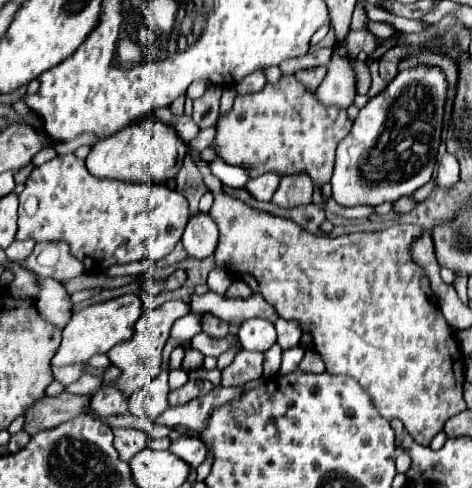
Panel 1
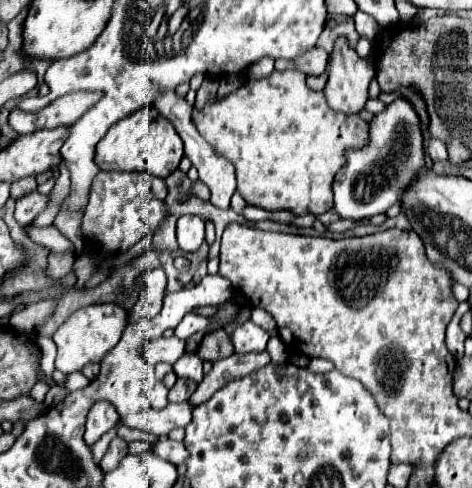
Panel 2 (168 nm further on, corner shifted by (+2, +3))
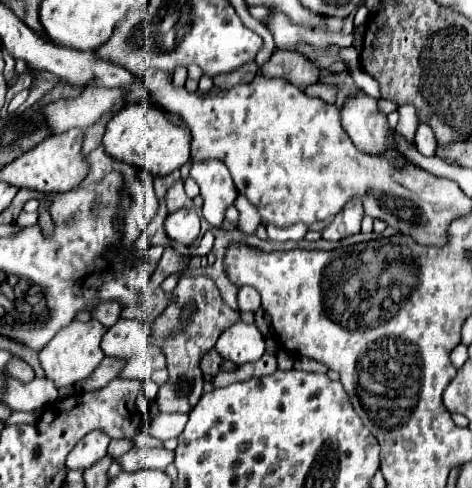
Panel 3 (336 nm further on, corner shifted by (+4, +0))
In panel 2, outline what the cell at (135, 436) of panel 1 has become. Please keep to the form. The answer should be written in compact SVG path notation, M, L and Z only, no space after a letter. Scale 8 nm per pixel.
M114 437L112 443L110 443L110 447L108 447L108 451L106 451L106 455L100 461L100 467L104 471L112 471L114 467L118 467L118 463L120 463L120 459L124 455L128 455L128 443L124 439L116 439Z

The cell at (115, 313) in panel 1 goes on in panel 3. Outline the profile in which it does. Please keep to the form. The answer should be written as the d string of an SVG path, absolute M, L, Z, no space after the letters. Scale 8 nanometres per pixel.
M74 320L70 326L60 330L38 354L44 376L50 378L56 388L74 386L78 380L88 378L104 358L104 354L100 350L100 340L102 340L104 332L106 332L106 328L96 320L90 320L90 322Z

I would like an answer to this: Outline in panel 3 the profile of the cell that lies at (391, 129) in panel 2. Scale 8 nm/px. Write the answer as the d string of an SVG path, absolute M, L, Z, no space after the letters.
M354 198L352 202L348 202L348 206L340 214L336 214L334 222L322 230L322 238L336 242L352 234L358 234L362 218L364 218L364 210L360 206L360 200Z

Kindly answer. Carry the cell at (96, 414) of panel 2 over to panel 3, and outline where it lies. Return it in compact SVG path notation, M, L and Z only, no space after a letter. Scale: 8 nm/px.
M100 430L84 436L66 458L68 470L86 470L86 468L94 466L100 458L106 456L108 442L110 442L110 438Z

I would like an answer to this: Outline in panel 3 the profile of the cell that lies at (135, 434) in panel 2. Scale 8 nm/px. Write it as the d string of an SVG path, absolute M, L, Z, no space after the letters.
M112 440L110 446L108 446L108 456L110 458L118 458L118 456L126 454L130 448L132 448L130 440Z

